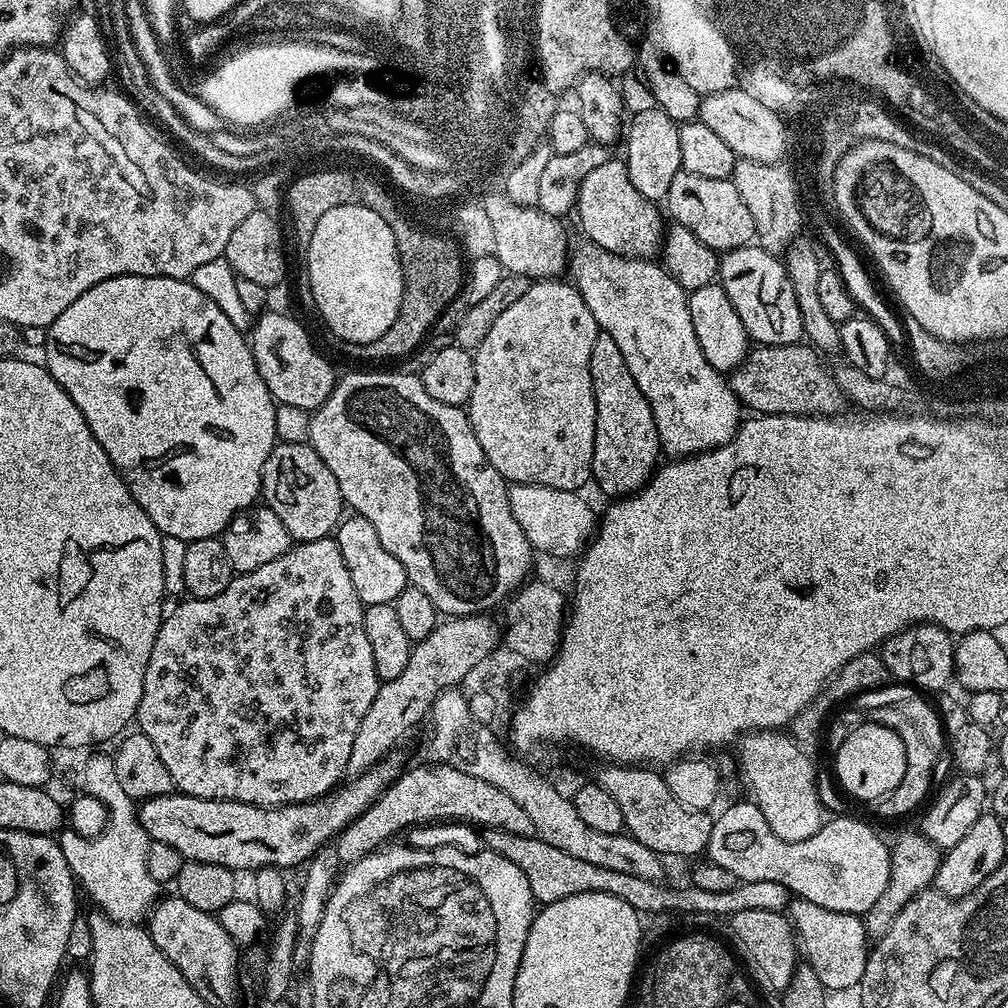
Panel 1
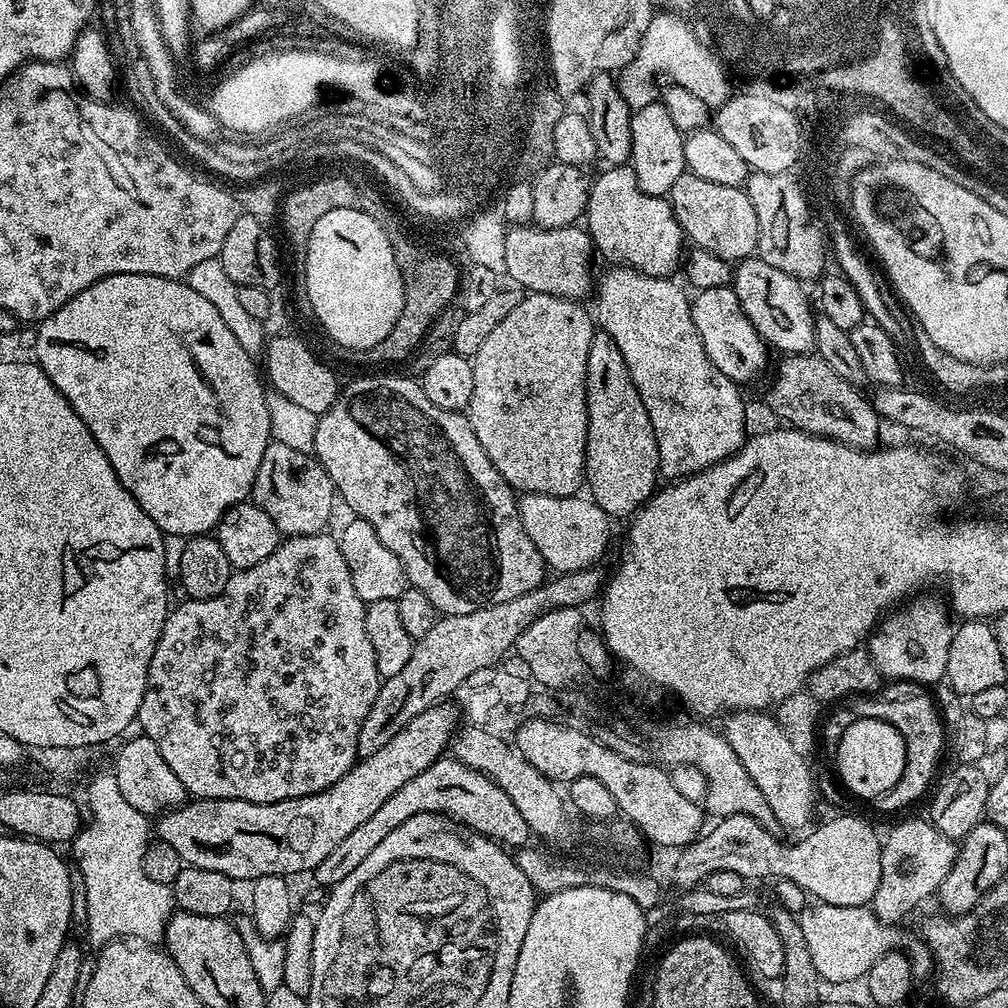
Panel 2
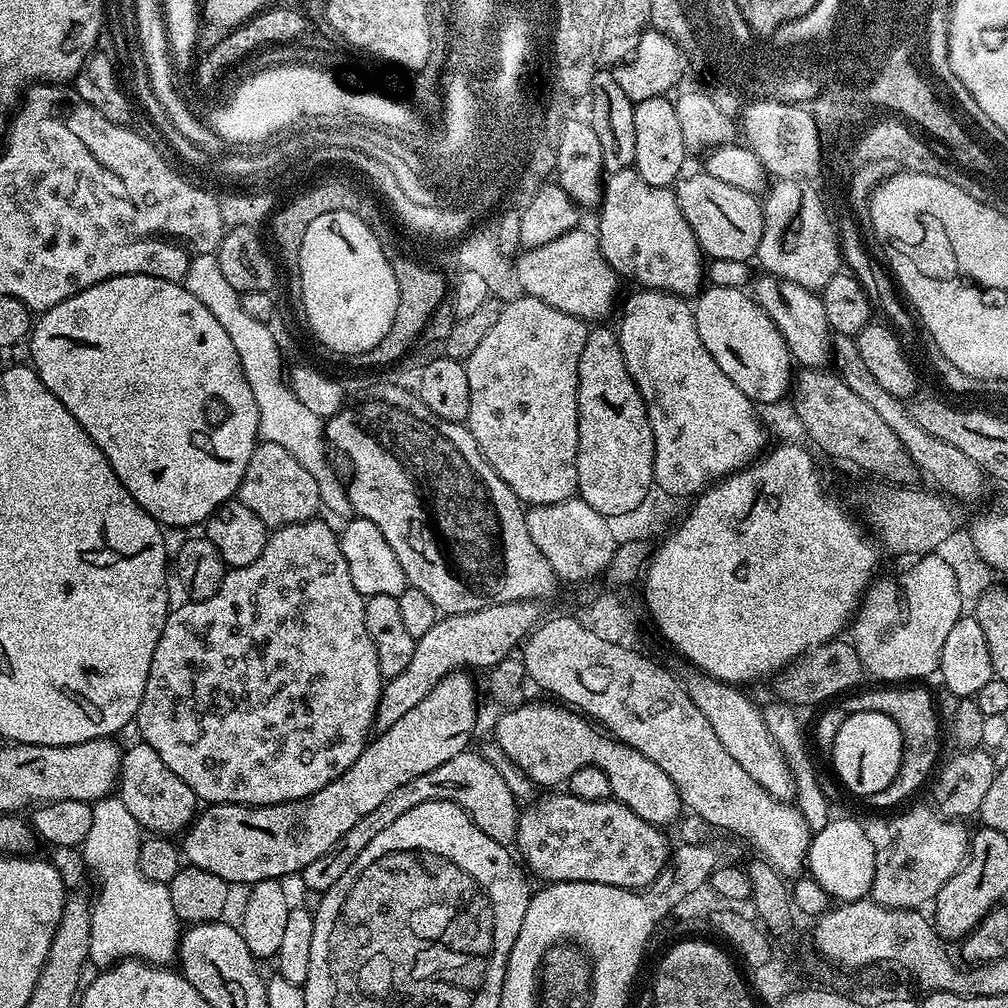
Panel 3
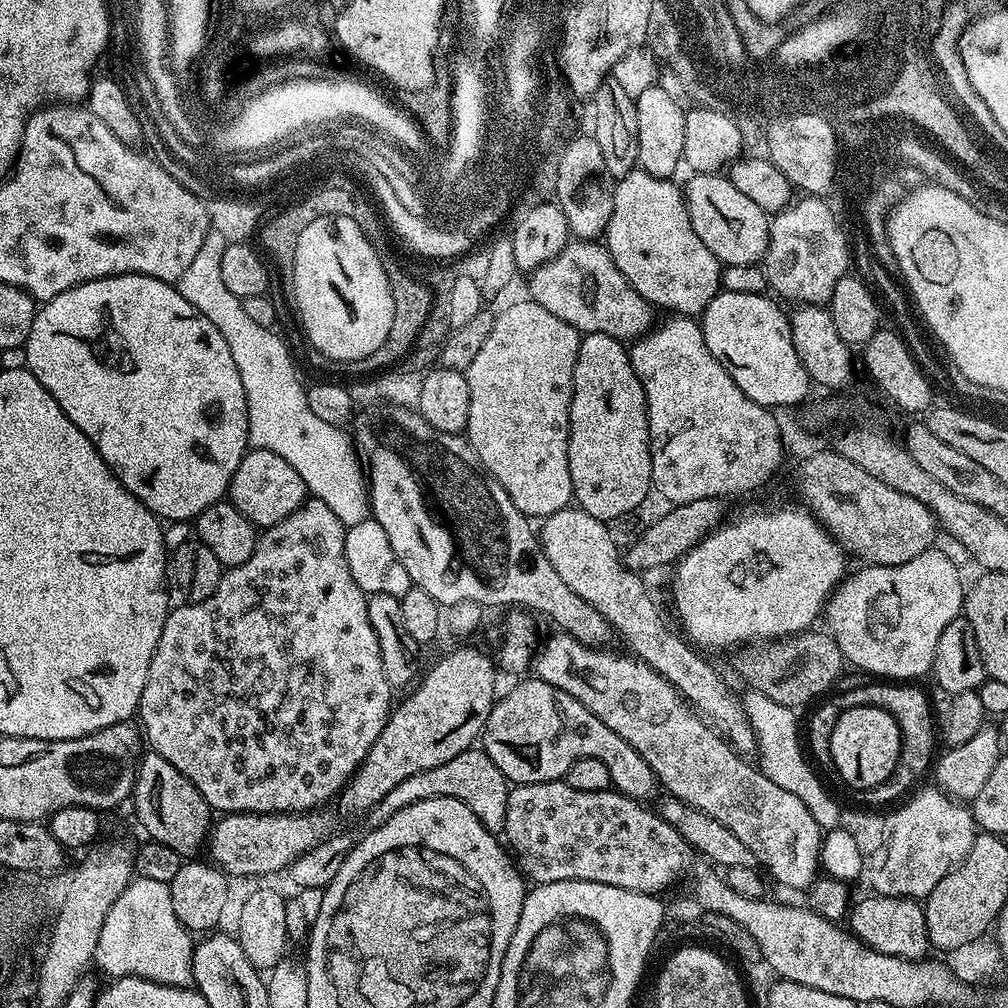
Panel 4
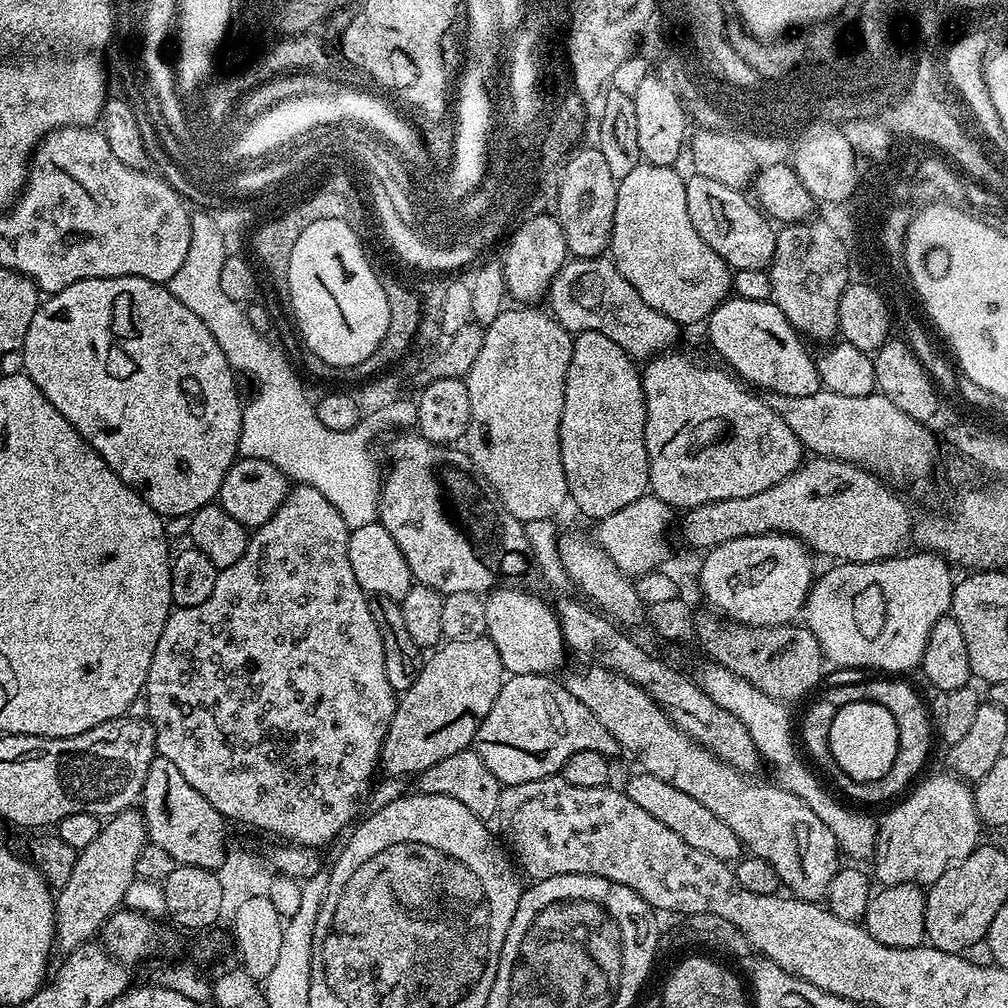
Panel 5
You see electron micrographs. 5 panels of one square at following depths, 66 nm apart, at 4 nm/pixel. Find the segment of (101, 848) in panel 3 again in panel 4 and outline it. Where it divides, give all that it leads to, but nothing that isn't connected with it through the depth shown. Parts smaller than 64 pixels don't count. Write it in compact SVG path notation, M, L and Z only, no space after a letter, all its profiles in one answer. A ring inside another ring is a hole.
M135 877L115 899L103 920L93 963L110 978L136 976L175 988L191 988L195 985L195 945L193 935L182 926L174 913L168 884Z

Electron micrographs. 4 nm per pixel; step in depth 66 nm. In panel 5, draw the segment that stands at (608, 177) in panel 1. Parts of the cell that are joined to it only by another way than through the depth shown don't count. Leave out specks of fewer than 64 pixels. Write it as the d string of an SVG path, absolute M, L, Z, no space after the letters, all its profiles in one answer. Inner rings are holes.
M641 162L630 174L617 183L618 202L614 206L614 226L612 227L612 243L610 259L616 269L642 294L642 302L646 306L654 306L666 318L675 324L687 326L707 321L709 314L723 300L729 299L732 292L733 269L702 242L702 234L694 230L694 222L690 222L690 214L686 206L686 180L676 173L675 167L654 166Z

